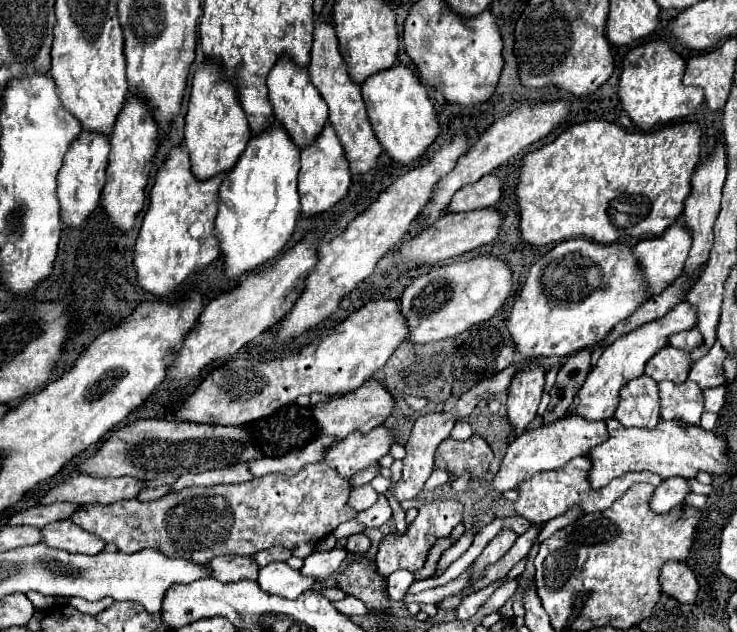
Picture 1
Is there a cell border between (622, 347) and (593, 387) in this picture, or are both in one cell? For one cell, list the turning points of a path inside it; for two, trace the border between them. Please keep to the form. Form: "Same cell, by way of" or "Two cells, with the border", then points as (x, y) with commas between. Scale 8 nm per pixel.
Same cell, by way of (610, 366)

